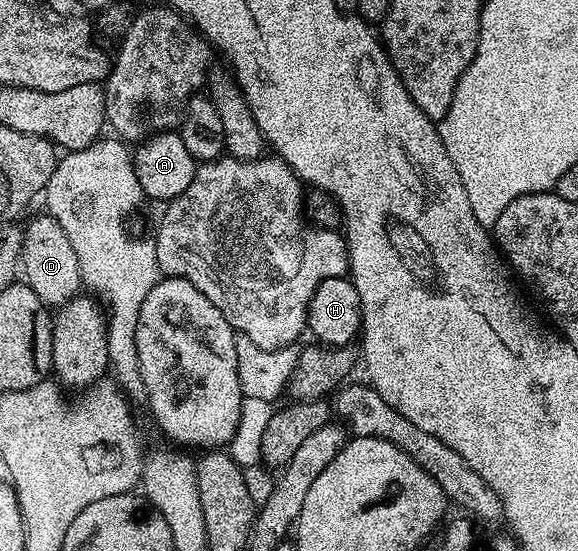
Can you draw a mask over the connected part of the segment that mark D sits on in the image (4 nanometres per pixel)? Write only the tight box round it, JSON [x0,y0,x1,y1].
[22,211,84,307]

